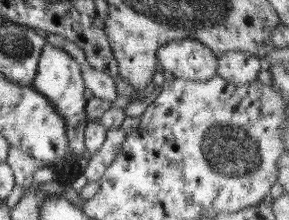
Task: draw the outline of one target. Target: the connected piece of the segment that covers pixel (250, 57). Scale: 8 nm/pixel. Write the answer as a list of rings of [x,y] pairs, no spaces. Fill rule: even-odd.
[[[230,51],[218,56],[217,74],[236,85],[257,79],[261,59],[250,52]]]

